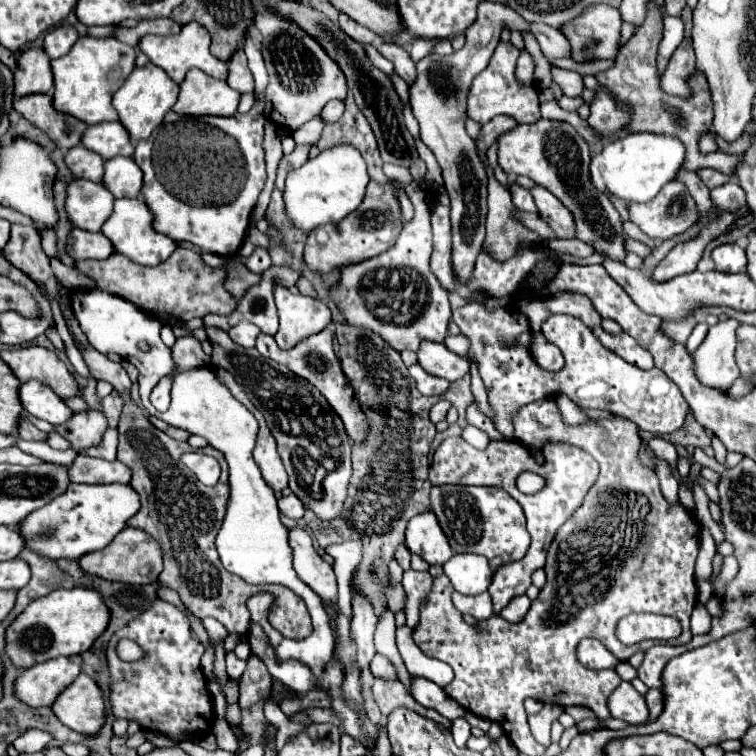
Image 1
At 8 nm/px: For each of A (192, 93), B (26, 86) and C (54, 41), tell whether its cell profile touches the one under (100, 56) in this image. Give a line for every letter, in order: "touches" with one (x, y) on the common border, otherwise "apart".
A: apart
B: touches (52, 77)
C: touches (67, 52)

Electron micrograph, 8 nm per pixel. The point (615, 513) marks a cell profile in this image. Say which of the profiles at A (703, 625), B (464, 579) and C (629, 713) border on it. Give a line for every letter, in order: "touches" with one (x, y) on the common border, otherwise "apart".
A: touches (690, 619)
B: touches (449, 580)
C: touches (607, 698)

